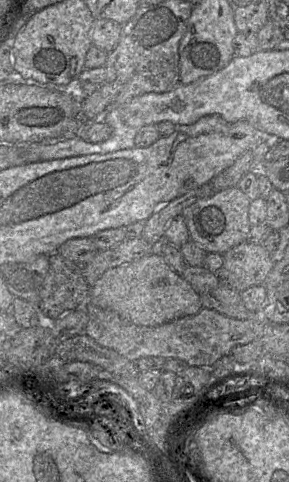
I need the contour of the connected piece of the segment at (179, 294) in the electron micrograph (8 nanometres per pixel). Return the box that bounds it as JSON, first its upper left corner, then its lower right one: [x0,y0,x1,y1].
[89,254,203,326]

